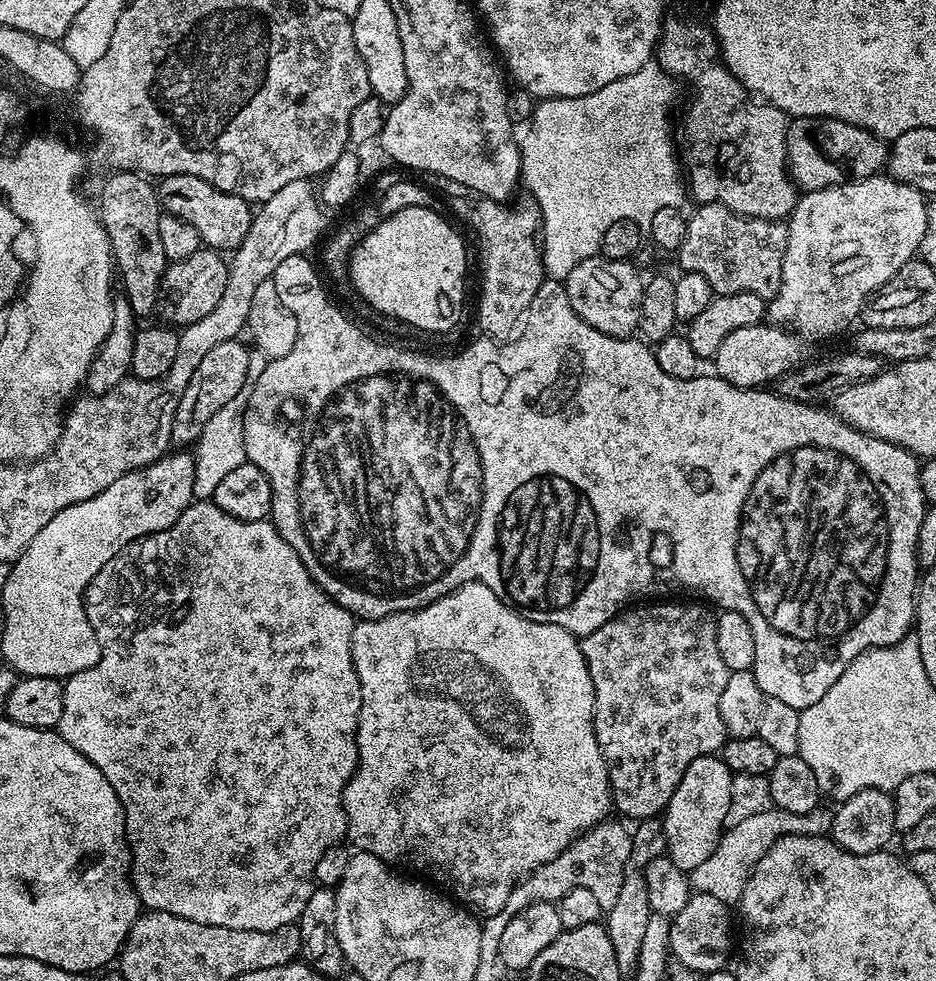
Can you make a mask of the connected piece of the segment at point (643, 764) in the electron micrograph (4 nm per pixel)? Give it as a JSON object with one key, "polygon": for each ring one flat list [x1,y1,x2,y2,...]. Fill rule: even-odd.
{"polygon":[[644,602,641,608,617,611,594,634,580,640,594,682,592,721,600,753,608,767,612,803,617,813,629,816,632,822,659,817,678,782,682,782,686,766,694,758,719,753,726,739,718,702,730,673,726,662,722,662,722,654,718,654,715,619,696,604,660,603,664,602]]}

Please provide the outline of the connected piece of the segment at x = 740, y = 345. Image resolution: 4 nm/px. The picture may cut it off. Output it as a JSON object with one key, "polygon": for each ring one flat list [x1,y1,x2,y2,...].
{"polygon":[[771,322,742,326,742,330,734,330,722,338,722,346,718,346,714,357,715,375,742,389,771,385,782,374,805,363,803,343,805,341,797,333]]}

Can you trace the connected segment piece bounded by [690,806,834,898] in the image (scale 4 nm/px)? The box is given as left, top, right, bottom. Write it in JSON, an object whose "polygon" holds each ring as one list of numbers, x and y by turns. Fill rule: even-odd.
{"polygon":[[821,806,806,814,790,814,790,810,773,807,762,814,754,814,738,822,738,826,728,828,721,836,714,854,702,862,690,874,690,884,697,892,709,892,723,898,736,898,743,892,748,876,773,840,781,836,828,836,832,830,833,809]]}

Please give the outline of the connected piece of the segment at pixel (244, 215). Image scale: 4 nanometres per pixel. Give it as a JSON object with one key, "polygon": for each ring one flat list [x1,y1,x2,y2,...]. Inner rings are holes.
{"polygon":[[174,174,163,177,158,184,160,207,169,216,182,218,182,222,190,222,194,230,198,230,201,245,207,246,221,254,231,253,244,241,252,225,254,208,241,197,216,189,210,182,202,182,202,178,194,178,190,174]]}

